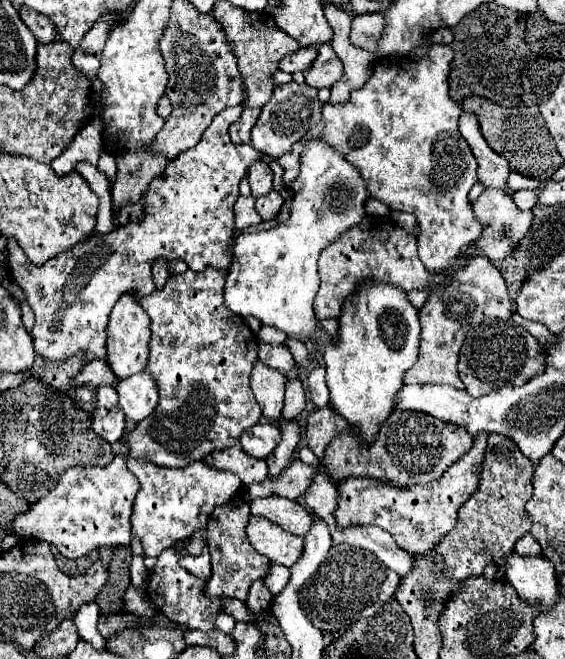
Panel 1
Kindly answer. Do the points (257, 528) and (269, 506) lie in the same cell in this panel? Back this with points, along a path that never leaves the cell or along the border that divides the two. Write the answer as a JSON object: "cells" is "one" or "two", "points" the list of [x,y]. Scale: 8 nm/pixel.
{"cells":"two","points":[[251,516],[264,518],[273,524],[279,525],[284,531],[304,537]]}

